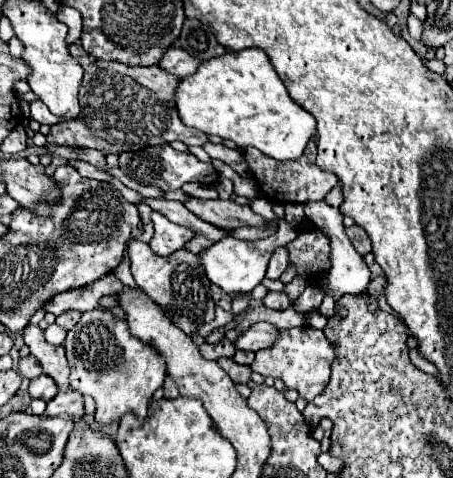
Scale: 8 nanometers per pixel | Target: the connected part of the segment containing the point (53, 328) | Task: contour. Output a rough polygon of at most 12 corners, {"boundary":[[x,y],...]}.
{"boundary":[[51,324],[43,334],[49,344],[61,344],[65,340],[63,330]]}

